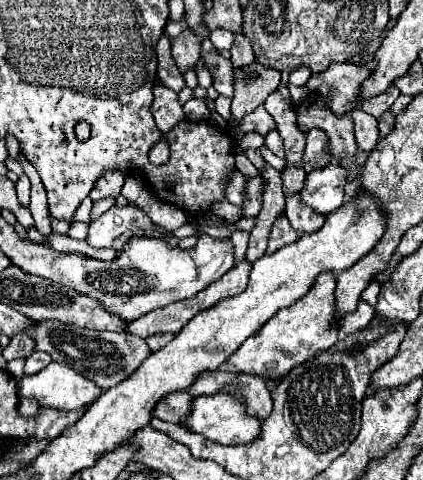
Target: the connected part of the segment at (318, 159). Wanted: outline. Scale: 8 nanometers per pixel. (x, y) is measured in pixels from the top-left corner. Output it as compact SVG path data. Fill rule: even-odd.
M311 128L305 132L305 138L307 138L307 146L305 146L305 154L303 154L303 170L309 174L313 170L329 164L331 156L325 152L327 134L323 130Z

